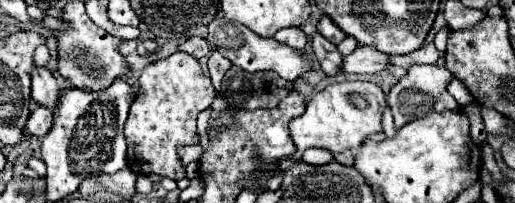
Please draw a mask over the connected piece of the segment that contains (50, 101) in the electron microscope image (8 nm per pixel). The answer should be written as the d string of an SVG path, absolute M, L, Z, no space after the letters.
M33 67L31 71L31 97L49 109L55 107L59 85L47 67Z

